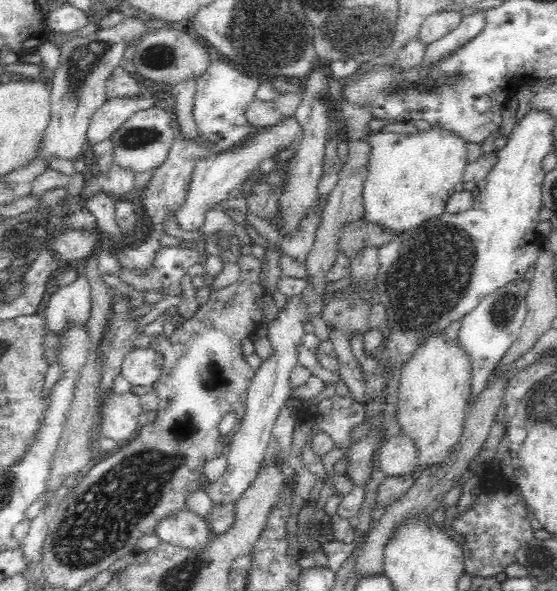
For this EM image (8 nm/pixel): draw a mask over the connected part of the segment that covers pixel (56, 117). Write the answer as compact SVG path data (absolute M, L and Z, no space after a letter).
M139 17L127 18L111 28L99 27L95 32L86 36L70 37L59 45L60 55L58 67L53 71L54 77L50 79L48 88L50 101L50 120L46 126L42 142L38 143L36 156L30 161L20 165L18 170L29 166L34 161L45 161L46 165L53 159L69 160L74 162L81 158L82 146L86 142L88 126L94 113L107 101L105 86L110 75L116 67L120 66L120 60L124 55L124 41L134 44L148 31L148 24L140 22Z

